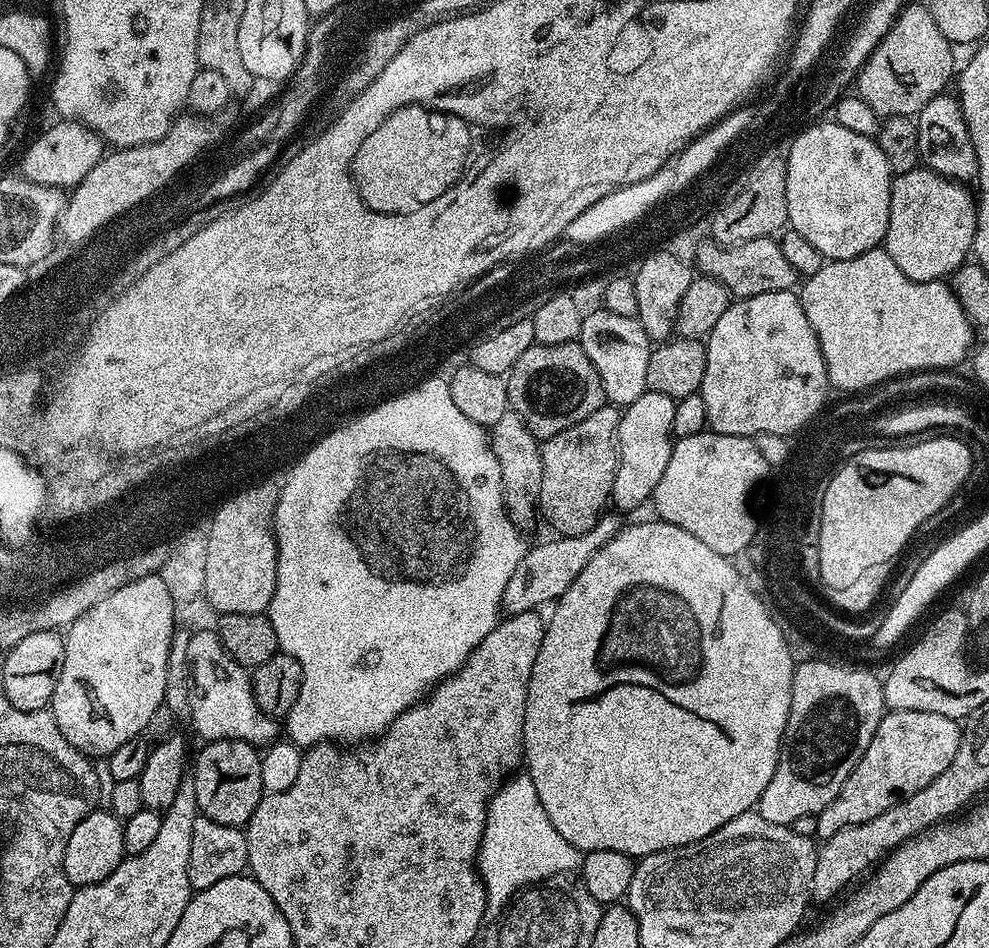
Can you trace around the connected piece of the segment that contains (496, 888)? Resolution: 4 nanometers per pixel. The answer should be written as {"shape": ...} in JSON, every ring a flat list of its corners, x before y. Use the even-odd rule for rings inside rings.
{"shape":[[526,774,505,779,488,804,488,821,478,857,478,871,488,895,489,909,499,909,517,892,533,884,575,873,581,863,580,849,566,842,566,838,554,830,554,822,546,818,532,779]]}

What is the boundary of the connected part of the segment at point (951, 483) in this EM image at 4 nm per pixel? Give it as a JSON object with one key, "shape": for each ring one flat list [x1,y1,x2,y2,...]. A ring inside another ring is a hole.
{"shape":[[936,434,932,436,933,440,920,438,916,440,917,444,904,442,900,450,874,450,867,447,860,460,852,460,848,468,838,470,836,484,829,486,828,500,824,500,824,529,820,539,822,570,826,574,824,580,842,590,854,573,860,572,860,568,868,568,868,564,877,564,877,558,890,556,896,560,892,552,899,557,905,551,908,539,931,516,938,515,944,507,947,509,951,505,955,495,965,487,973,464,972,448,952,436,955,435]]}

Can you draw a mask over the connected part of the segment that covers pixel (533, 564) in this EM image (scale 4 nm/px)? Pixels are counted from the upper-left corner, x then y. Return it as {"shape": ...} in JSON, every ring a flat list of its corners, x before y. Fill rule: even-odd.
{"shape":[[611,514,601,516,600,521,594,526,590,526,590,530,586,530,586,534,557,535,552,538,556,540,548,540,545,544,538,545,537,548,529,547,525,551,524,557,518,562,518,566,506,586,503,611,517,616,523,612,543,609,543,604,551,605,559,600,562,594,566,594,566,590,570,590,570,582,574,582,574,578,578,578,578,574,582,572,582,566,586,566,586,562,599,548,606,546,606,542,610,542,610,538,614,538,614,534,620,531,622,521,619,518,621,519,621,517,616,516,611,516]]}

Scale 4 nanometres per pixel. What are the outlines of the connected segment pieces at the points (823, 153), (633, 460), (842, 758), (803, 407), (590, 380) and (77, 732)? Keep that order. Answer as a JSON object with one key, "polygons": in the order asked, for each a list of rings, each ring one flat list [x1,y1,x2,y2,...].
{"polygons":[[[835,122,829,124,812,124,805,132,800,132,792,140,792,145,786,151,786,210,788,211,788,224,791,231,802,234,806,242,811,242,824,256,825,261,845,260,854,258,858,254,866,254,866,250,878,248,883,245,884,235,890,222,890,194,892,193,892,181,894,173,890,170,890,162,886,162,886,154,882,154,879,143,871,136,854,134,854,130,846,130,846,126]],[[647,391,623,409,616,435,618,455,611,498,611,503,617,504,621,513,632,512,655,497,658,482,662,482,662,473,666,471,666,462,672,457,675,405,676,401,666,394]],[[828,658,795,665,784,741,780,743,780,757,776,763,774,778,770,778,770,786,762,790,758,805,760,816,766,818,766,822,789,826,803,816,819,816,823,808,834,802,838,790,842,790,842,782,846,782,858,758,866,754,866,746,870,746,870,738,874,738,874,730,878,730,878,722,885,711,884,685,879,675,876,677,864,668,831,664]],[[795,291,774,294,754,294,733,299,732,305,718,318,714,330,710,330,704,346,706,350,706,374,702,374,702,386,698,395,706,402,708,428,723,436,747,436,758,434,789,434,808,416,815,416,825,407,824,399,830,393,826,362,822,358,822,346,810,326,810,318,802,310,802,302]],[[578,342,558,346,532,344,508,371,506,383,511,411,528,423,528,429,541,442,554,434,562,434,562,430,582,422,582,418,590,418,594,410,606,404,602,378]],[[160,574,139,576,137,580,132,580,129,584,123,584,118,590,114,590,109,596,102,598,102,602,98,602,90,610,86,610,86,614,79,616,74,623,68,625,64,636,62,674,58,678,58,686,52,695,50,711,53,718,58,722,58,730,62,730,62,738,66,738,66,742,70,742,70,746,74,746,89,758,108,756,111,752,118,751,127,740,134,739,155,718,156,711,161,711,164,703,164,695,166,694,166,662,170,658,172,636,176,633,177,627,174,602,171,601,166,582,163,581]]]}

